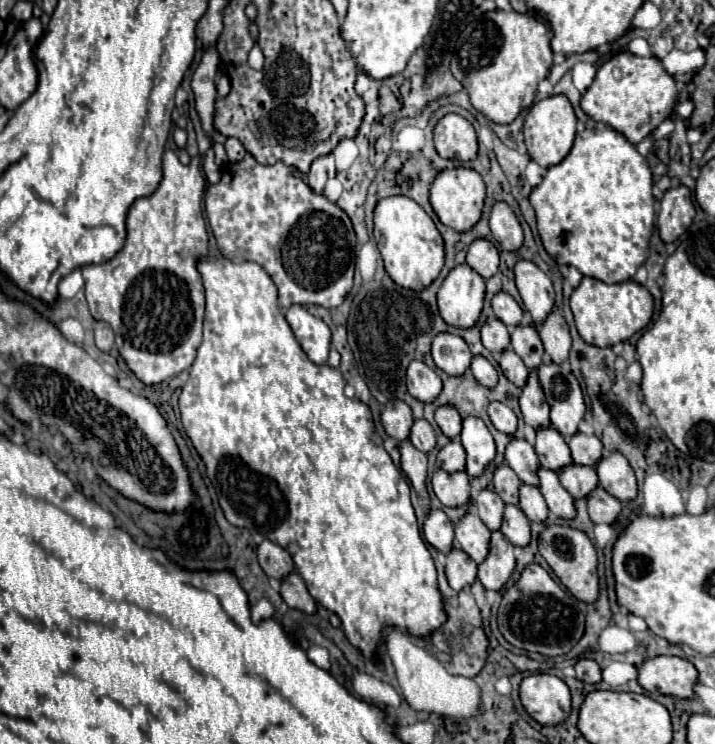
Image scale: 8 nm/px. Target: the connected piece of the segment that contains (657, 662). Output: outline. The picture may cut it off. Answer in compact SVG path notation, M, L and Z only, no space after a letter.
M655 657L639 667L639 685L647 693L661 693L679 699L691 699L697 683L697 669L681 657Z

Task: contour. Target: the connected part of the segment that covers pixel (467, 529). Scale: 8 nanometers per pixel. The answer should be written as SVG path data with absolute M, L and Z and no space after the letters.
M469 511L457 525L455 525L455 539L459 541L461 549L475 561L475 563L483 563L483 559L489 553L489 539L491 539L491 531L487 529L487 525L479 519L479 515L475 515L473 511Z

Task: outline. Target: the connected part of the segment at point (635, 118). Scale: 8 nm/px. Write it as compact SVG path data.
M623 51L597 69L593 85L583 93L581 109L595 121L605 123L623 133L629 143L637 145L651 135L655 127L671 117L679 89L675 79L663 69L657 57L637 57Z

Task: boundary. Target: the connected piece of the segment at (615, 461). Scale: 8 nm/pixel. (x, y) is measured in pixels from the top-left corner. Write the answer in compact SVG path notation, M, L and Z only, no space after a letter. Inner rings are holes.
M611 453L597 463L599 485L609 493L615 495L619 501L627 503L637 497L637 479L629 465L629 461L621 453Z

